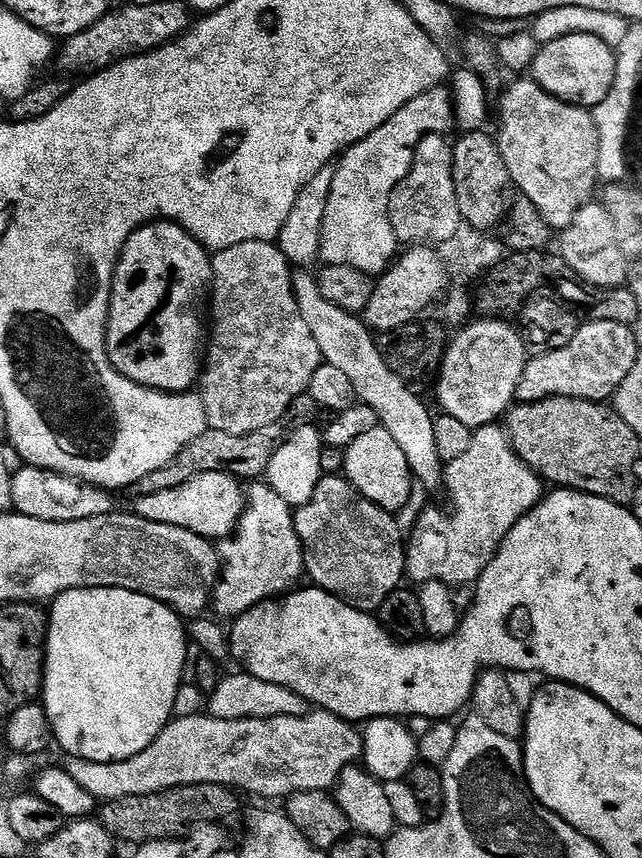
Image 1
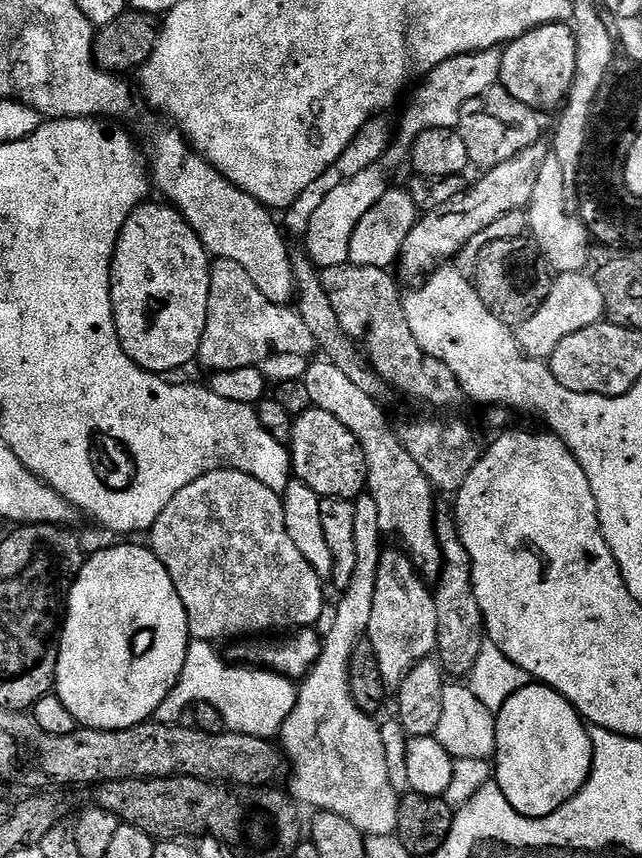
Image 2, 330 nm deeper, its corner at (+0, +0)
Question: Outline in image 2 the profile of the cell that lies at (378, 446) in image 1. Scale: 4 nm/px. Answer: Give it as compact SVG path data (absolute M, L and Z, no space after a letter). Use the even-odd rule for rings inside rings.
M311 407L293 419L290 451L295 479L321 498L355 501L367 489L368 467L358 438L334 414L326 414L326 410Z

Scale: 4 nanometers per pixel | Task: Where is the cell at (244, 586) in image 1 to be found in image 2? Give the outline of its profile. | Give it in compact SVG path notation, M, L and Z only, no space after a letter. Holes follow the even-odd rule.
M219 468L217 472L207 472L202 478L190 482L186 490L178 490L174 498L170 498L170 506L158 514L158 522L150 530L150 547L155 556L160 559L162 566L170 574L174 582L174 590L178 598L182 598L182 606L186 610L188 619L188 635L192 640L216 640L235 641L237 638L256 638L259 632L276 632L279 628L284 630L299 630L302 628L312 628L320 620L320 615L324 612L324 588L322 579L314 572L314 568L306 562L301 551L295 546L290 538L289 531L286 530L285 515L283 514L283 502L281 493L270 490L270 486L262 486L258 478L250 478L250 474L245 472L235 472L232 468Z

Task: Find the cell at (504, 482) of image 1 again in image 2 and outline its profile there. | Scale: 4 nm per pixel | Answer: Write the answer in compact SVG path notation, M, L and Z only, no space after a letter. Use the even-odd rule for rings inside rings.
M385 551L380 557L378 588L374 590L374 610L370 610L370 626L366 637L374 646L374 654L378 658L378 670L382 670L384 683L392 690L399 689L407 676L423 660L429 659L436 652L438 642L438 606L433 589L416 571L412 561L404 555L403 551L395 551Z

